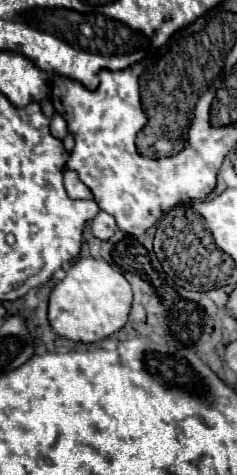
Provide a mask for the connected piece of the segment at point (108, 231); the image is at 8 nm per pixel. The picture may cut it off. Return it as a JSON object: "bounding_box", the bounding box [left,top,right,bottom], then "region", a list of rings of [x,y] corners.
{"bounding_box":[91,211,117,239],"region":[[[99,211],[97,217],[95,217],[93,223],[91,223],[91,233],[93,233],[97,239],[109,239],[109,237],[113,237],[115,229],[117,229],[117,227],[115,227],[113,217],[111,217],[109,213],[105,213],[105,211]]]}

